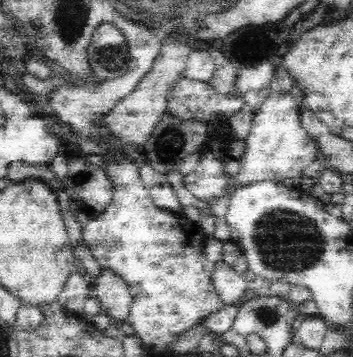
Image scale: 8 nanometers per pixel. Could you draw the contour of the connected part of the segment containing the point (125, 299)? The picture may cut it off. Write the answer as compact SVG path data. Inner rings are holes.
M102 268L92 286L92 295L100 302L100 312L117 325L128 319L132 293L125 280L109 268Z

